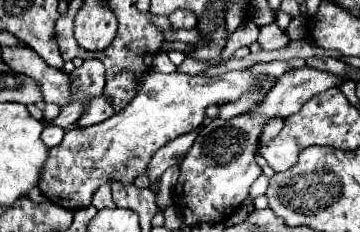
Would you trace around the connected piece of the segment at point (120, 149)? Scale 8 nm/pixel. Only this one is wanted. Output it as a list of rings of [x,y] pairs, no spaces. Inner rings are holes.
[[[247,69],[231,71],[221,77],[183,75],[177,71],[161,75],[149,71],[143,79],[143,87],[125,109],[103,123],[67,131],[63,143],[49,149],[49,157],[39,175],[41,193],[53,203],[77,211],[91,205],[95,191],[103,183],[119,181],[131,185],[135,177],[145,173],[159,147],[203,123],[207,105],[221,105],[239,99],[239,95],[247,93],[257,79],[259,77],[253,77]]]

